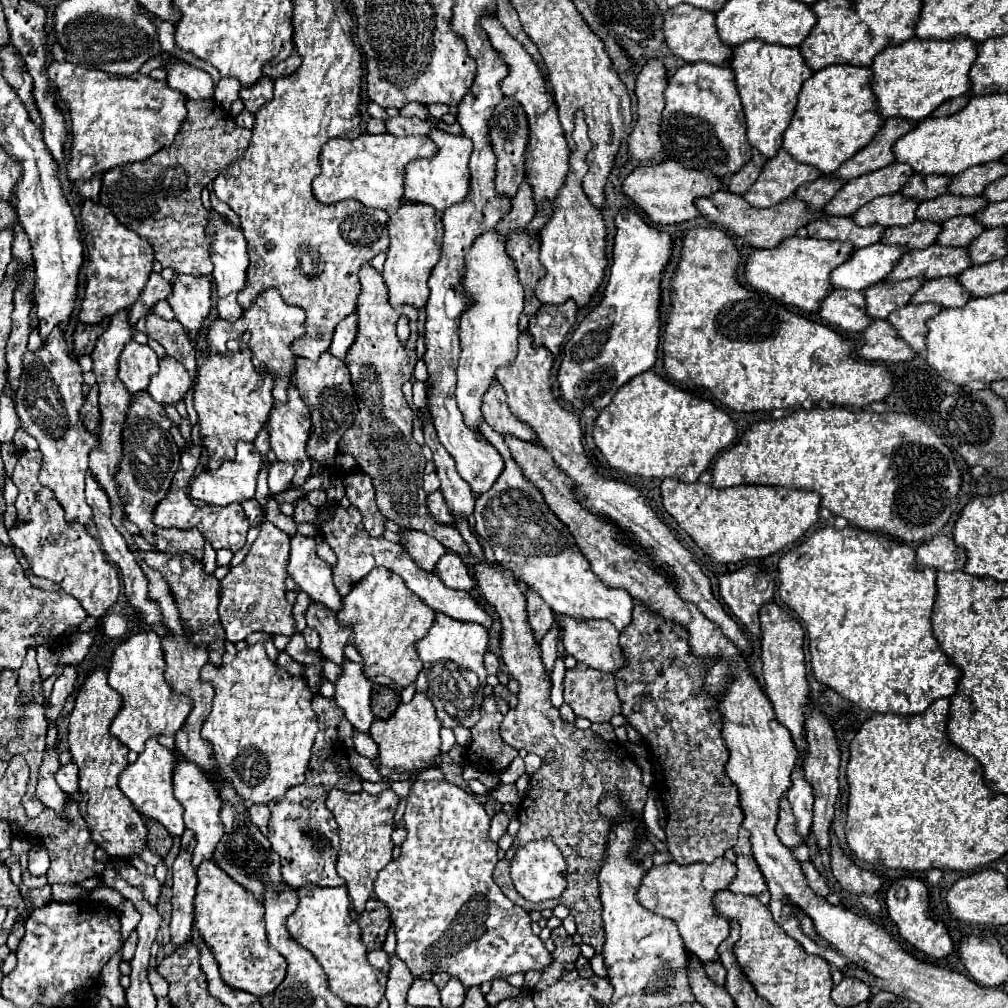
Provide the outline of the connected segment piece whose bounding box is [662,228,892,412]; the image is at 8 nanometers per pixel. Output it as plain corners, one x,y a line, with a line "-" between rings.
694,228
690,230
684,240
682,240
682,252
680,252
680,264
670,280
670,286
672,286
672,298
670,298
670,310
666,314
666,326
664,326
664,346
662,346
662,352
664,352
664,372
666,376
682,390
694,394
694,396
700,396
700,398
706,398
714,404
720,404
728,410
734,410
734,412
756,412
756,410
774,410
774,408
790,408
790,406
798,406
802,402
828,402
832,406
844,406
844,408
864,408
866,404
870,402
878,402
882,400
884,396
888,396
888,392
892,390
892,378
888,376
888,368
880,366
880,364
872,364
872,362
866,362
866,360
860,360
854,356
852,352
852,344
848,340
844,340
838,332
834,332
832,328
824,326
824,324
818,324
818,322
810,322
802,316
796,316
792,312
788,312
784,306
780,306
776,300
772,300
770,296
766,294
758,294
758,292
752,292
744,286
738,284
736,280
736,266
738,266
738,250
736,250
736,244
732,242
732,238
728,234
724,234
722,230
718,228

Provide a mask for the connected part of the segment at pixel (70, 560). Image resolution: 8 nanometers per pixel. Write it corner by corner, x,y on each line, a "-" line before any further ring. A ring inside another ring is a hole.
38,450
24,452
16,462
12,482
18,488
18,522
12,530
8,530
8,536
24,552
36,576
58,582
66,594
80,600
88,616
102,618
120,594
118,568
112,562
108,562
106,554
102,552
100,540
94,538
84,524
64,518
64,508
58,504
52,490
44,488
38,482
38,462

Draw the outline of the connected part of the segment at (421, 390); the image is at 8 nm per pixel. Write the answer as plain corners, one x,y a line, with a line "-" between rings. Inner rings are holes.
414,380
414,406
422,408
426,404
426,384
422,380

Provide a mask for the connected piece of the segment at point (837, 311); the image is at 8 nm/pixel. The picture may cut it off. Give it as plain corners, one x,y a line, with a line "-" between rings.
832,290
824,300
820,300
818,314
822,316
824,322
836,326
838,330
856,334
858,330
862,332
870,322
864,308
866,302
862,292

